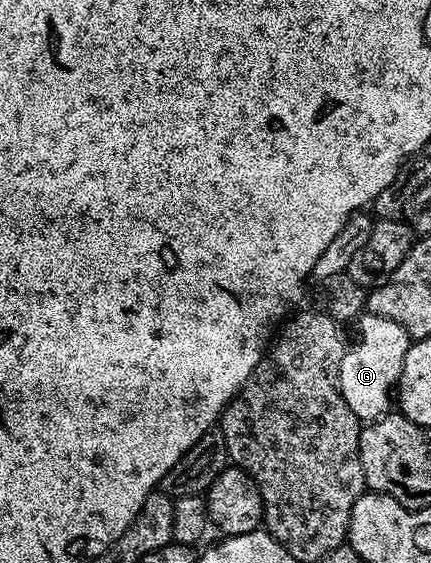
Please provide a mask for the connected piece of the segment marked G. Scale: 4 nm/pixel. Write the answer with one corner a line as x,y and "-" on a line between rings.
368,312
356,319
356,326
357,343
354,346
352,343
346,349
337,384
341,387
341,395
347,408
351,408
351,412
355,412
362,423
368,424
390,413
389,401
394,401
395,387
401,380
403,360
409,351
411,339
402,326
395,324
395,320
387,320

